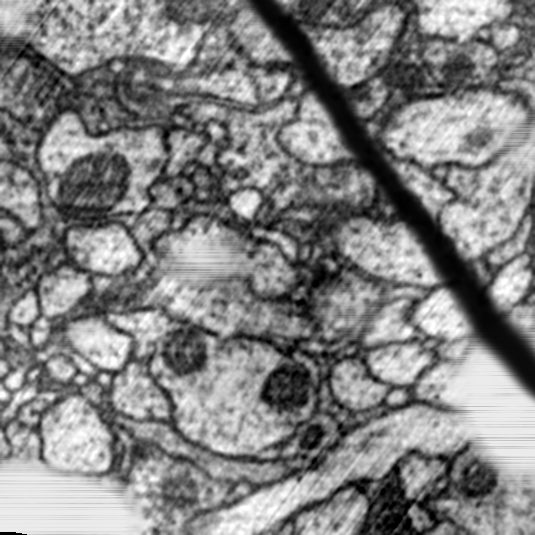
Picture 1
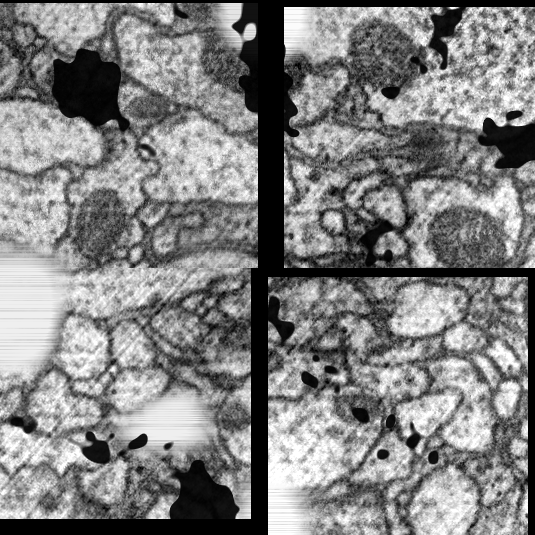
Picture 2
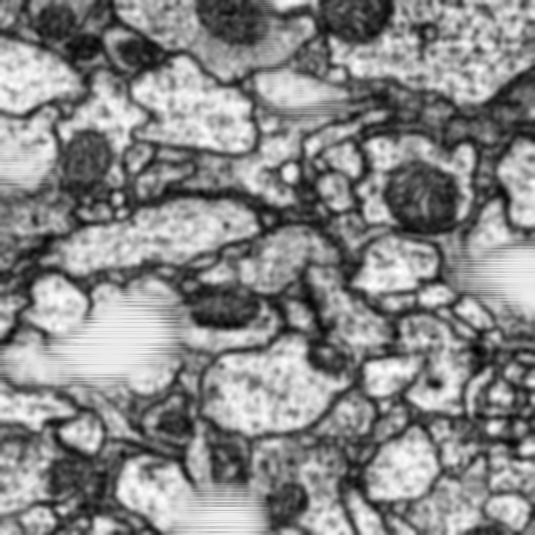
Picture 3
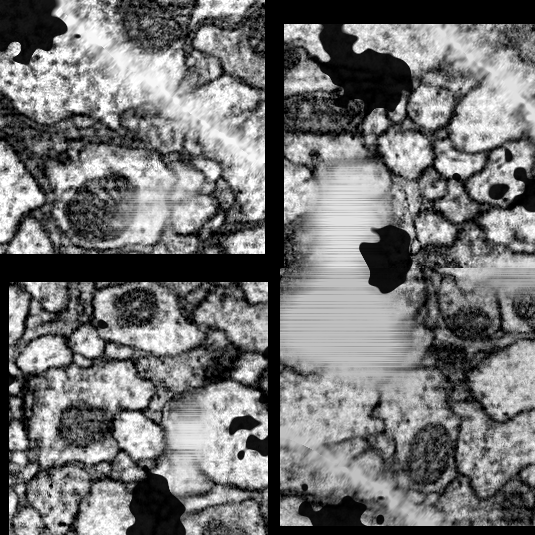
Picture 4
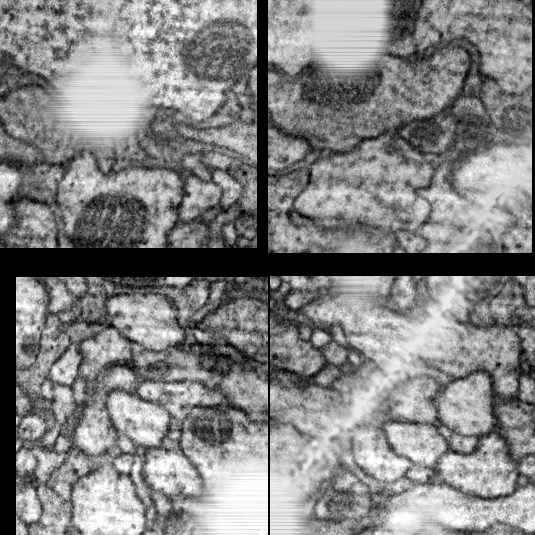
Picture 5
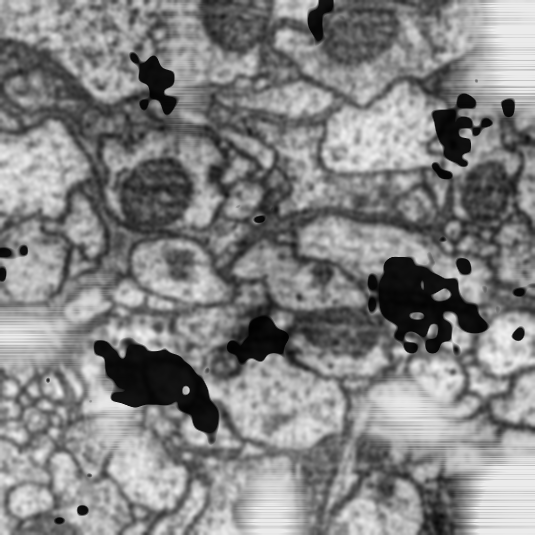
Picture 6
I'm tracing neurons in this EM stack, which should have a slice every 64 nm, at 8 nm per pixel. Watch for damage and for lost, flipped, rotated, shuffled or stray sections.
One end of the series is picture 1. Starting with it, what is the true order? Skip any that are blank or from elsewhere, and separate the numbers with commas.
1, 5, 2, 3, 6, 4

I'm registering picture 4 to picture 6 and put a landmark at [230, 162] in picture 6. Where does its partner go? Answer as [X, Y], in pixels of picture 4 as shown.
[172, 181]

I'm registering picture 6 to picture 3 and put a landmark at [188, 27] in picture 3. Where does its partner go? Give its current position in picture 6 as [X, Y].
[398, 54]

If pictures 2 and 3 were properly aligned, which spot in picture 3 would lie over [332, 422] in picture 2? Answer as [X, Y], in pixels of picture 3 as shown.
[302, 374]

